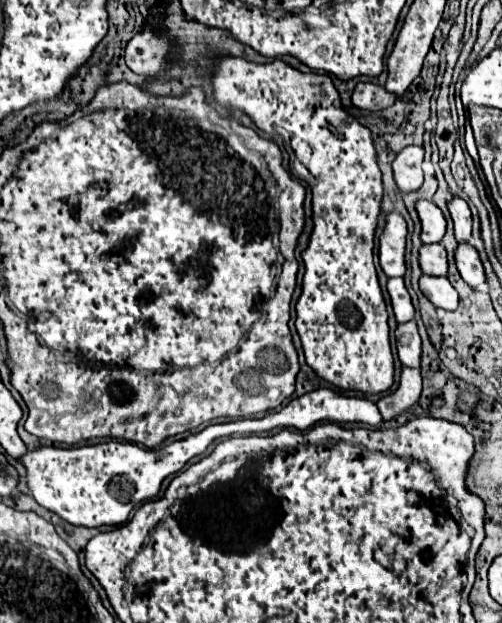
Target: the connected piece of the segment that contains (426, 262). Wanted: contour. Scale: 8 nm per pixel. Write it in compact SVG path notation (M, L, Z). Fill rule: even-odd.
M440 243L422 245L422 249L420 249L420 267L422 267L424 275L446 277L448 275L446 249Z

